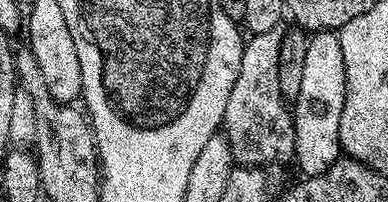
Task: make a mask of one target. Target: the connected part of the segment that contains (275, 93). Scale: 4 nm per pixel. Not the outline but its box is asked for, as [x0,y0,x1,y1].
[222,27,295,168]

